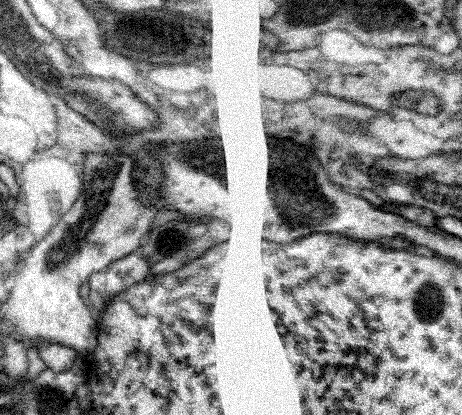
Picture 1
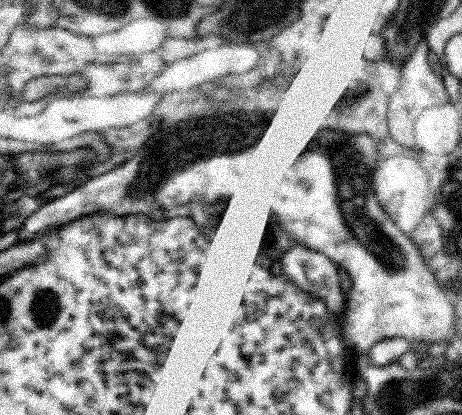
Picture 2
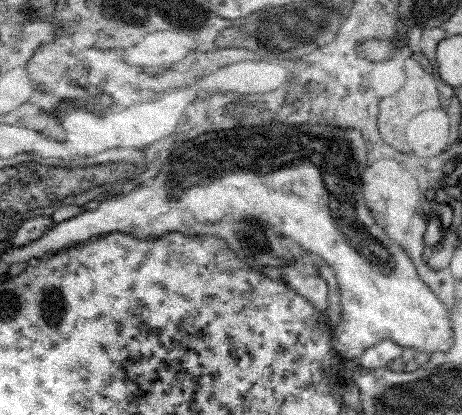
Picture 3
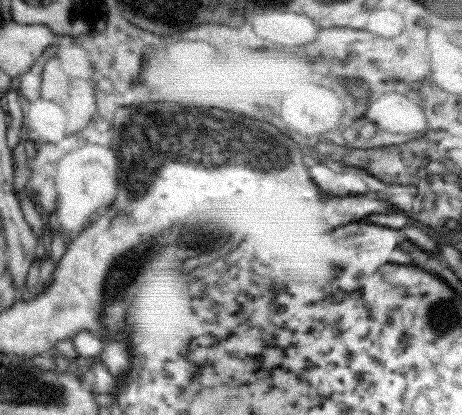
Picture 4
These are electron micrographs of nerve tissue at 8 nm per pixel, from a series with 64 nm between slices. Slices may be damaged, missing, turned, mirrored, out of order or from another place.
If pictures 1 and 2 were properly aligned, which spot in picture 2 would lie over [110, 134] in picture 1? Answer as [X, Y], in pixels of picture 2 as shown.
[346, 131]

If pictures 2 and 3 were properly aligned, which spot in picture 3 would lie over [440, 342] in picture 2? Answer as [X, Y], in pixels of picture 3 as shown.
[432, 345]

